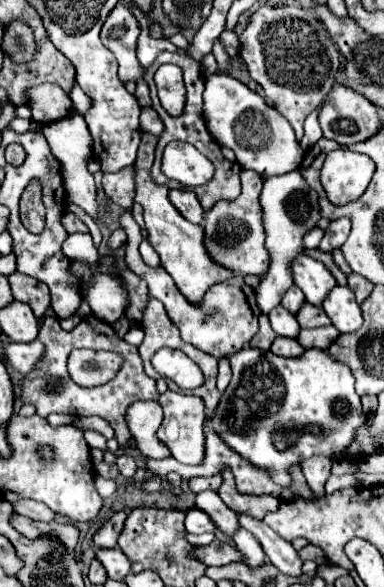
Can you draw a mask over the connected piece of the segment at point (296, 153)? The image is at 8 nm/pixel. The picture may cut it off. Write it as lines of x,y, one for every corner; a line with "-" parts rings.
213,73
205,79
205,93
203,93
203,117
205,117
205,125
211,131
211,135
225,147
235,151
237,163
243,169
251,169
257,173
265,173
265,175
285,175
293,169
301,167
303,161
303,149
295,139
295,133
289,125
289,121
271,105
265,103
265,99
251,91
247,85
243,85
239,79
231,77
231,75
219,75

